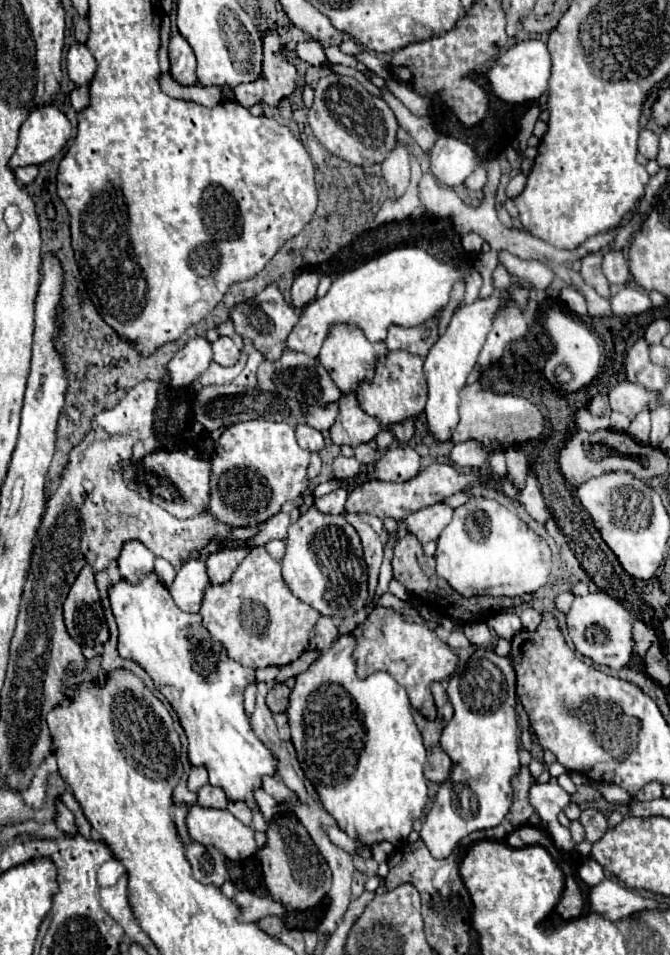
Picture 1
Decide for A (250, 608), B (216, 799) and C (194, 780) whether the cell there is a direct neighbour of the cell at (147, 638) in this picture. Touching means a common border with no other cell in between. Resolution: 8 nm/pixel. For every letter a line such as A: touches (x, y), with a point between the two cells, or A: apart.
A: touches (222, 644)
B: touches (219, 787)
C: touches (206, 770)

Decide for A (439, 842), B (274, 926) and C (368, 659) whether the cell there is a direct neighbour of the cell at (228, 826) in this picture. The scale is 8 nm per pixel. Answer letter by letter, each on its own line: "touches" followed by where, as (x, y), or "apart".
A: apart
B: apart
C: apart

